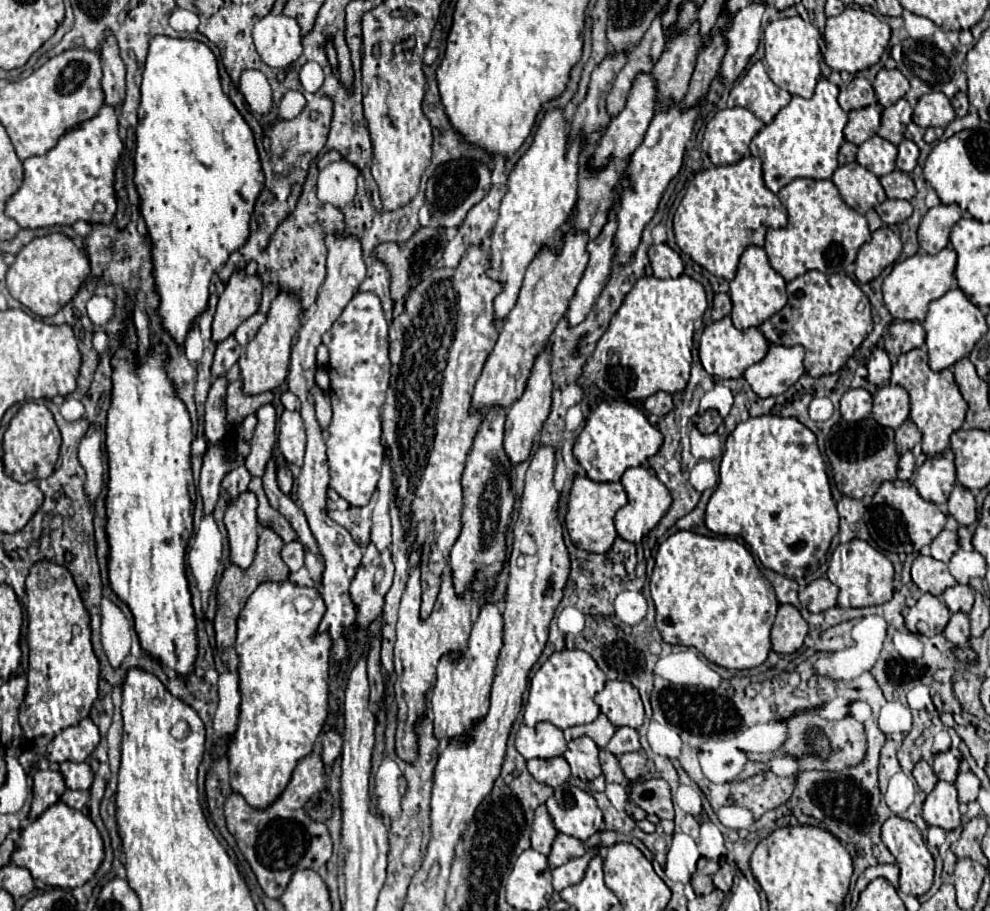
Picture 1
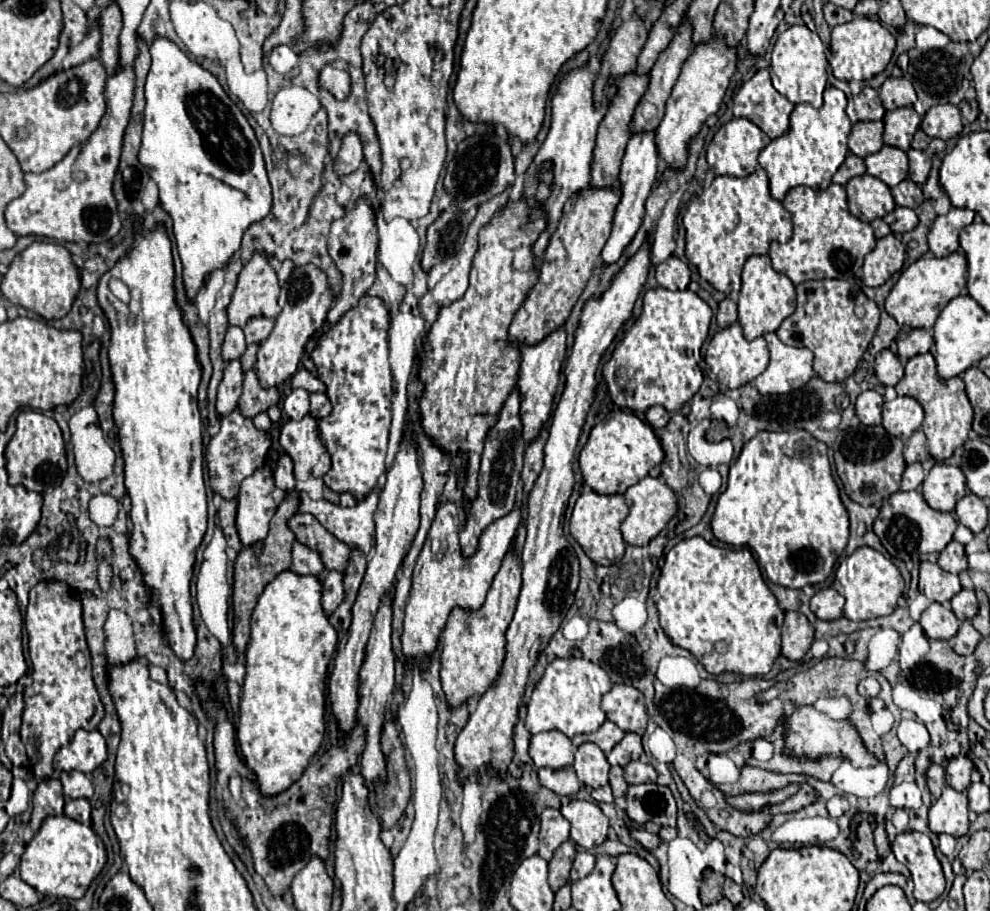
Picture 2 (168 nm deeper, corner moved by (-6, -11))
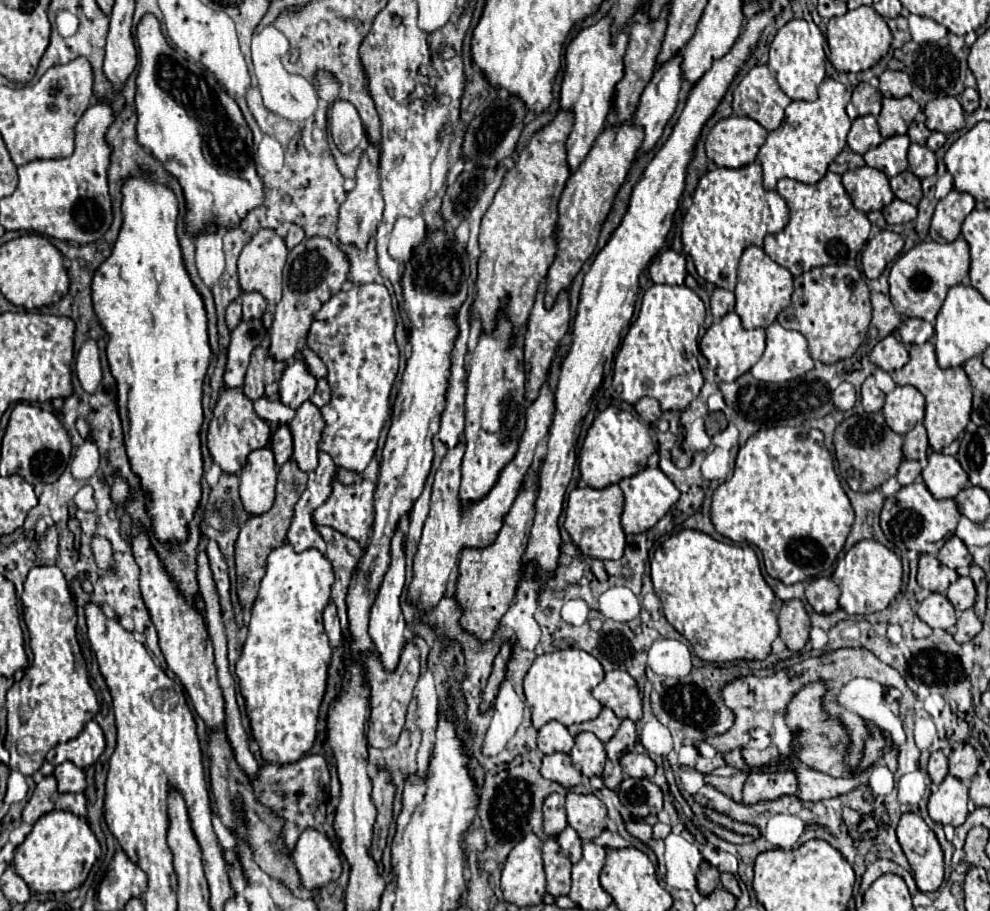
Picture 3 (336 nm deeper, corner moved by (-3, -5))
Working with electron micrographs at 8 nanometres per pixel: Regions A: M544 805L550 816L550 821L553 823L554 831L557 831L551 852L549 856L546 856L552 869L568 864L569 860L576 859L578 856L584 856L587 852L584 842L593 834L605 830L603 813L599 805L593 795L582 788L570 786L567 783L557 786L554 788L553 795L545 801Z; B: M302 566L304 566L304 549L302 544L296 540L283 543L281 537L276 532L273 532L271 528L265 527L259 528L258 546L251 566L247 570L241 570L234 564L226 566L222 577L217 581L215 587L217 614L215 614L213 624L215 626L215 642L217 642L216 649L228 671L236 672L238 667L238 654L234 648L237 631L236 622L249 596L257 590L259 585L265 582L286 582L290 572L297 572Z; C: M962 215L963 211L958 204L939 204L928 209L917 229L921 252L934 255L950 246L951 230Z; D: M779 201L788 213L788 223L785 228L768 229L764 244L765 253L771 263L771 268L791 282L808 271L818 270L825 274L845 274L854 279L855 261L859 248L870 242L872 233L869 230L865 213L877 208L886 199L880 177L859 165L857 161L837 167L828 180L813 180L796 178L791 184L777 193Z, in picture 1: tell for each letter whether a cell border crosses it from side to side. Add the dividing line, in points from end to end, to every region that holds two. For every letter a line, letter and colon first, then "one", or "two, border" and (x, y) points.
A: two, border (557, 833), (574, 835), (583, 842)
B: two, border (284, 543), (279, 554), (290, 571)
C: one
D: two, border (831, 179), (838, 194), (851, 207), (863, 215)

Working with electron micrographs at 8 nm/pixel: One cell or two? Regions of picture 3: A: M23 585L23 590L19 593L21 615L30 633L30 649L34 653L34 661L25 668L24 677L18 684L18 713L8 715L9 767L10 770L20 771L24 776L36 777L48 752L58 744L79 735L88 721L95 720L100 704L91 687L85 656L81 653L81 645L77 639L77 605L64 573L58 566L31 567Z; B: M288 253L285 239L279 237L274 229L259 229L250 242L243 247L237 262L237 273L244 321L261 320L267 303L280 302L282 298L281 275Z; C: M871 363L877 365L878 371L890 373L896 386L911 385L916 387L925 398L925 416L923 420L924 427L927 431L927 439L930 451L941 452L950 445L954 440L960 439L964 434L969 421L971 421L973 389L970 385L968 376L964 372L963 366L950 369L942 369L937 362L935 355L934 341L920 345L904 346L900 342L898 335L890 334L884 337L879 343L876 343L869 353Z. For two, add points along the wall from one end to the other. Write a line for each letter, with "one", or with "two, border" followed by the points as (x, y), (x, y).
A: one
B: two, border (241, 293), (255, 291), (268, 302)
C: two, border (908, 347), (908, 359), (891, 374)

